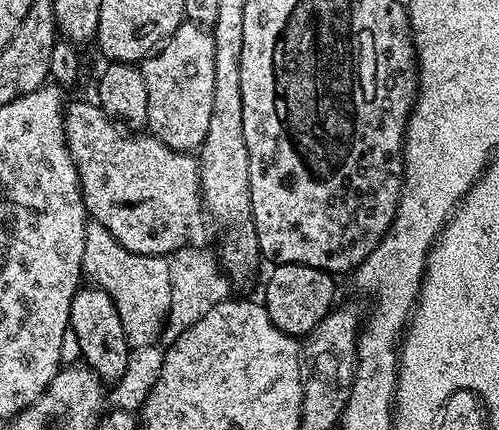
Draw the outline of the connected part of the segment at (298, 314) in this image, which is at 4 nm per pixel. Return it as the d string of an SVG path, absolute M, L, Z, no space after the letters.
M277 265L265 285L263 304L271 323L290 337L304 338L334 308L337 285L334 274L306 265Z

